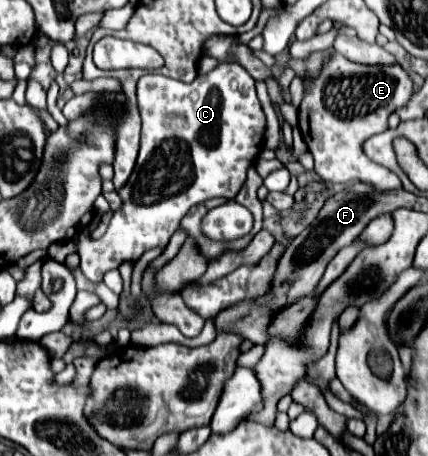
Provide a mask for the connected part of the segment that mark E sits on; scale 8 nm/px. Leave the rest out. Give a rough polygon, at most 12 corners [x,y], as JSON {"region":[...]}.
{"region":[[335,49],[299,129],[325,183],[401,189],[361,145],[411,99],[401,65]]}

